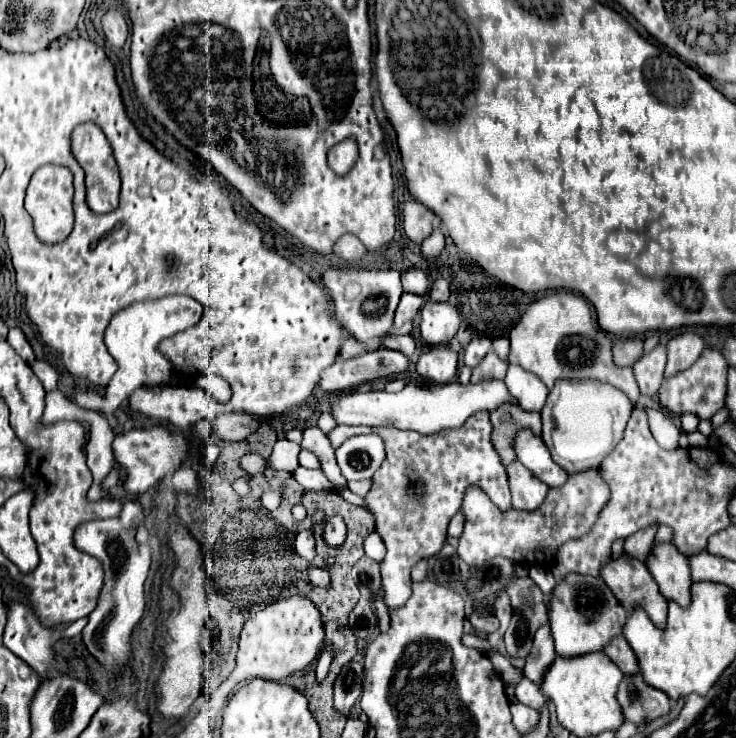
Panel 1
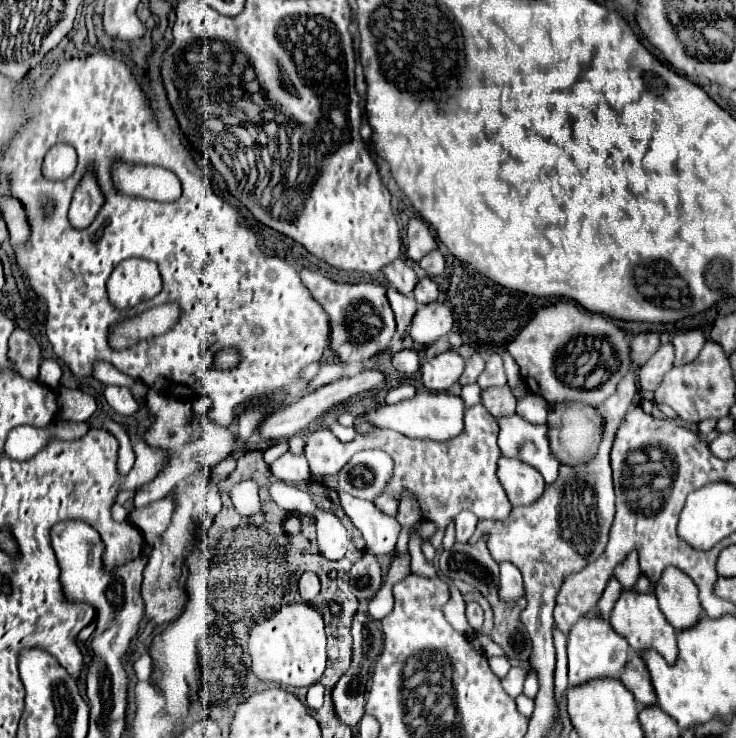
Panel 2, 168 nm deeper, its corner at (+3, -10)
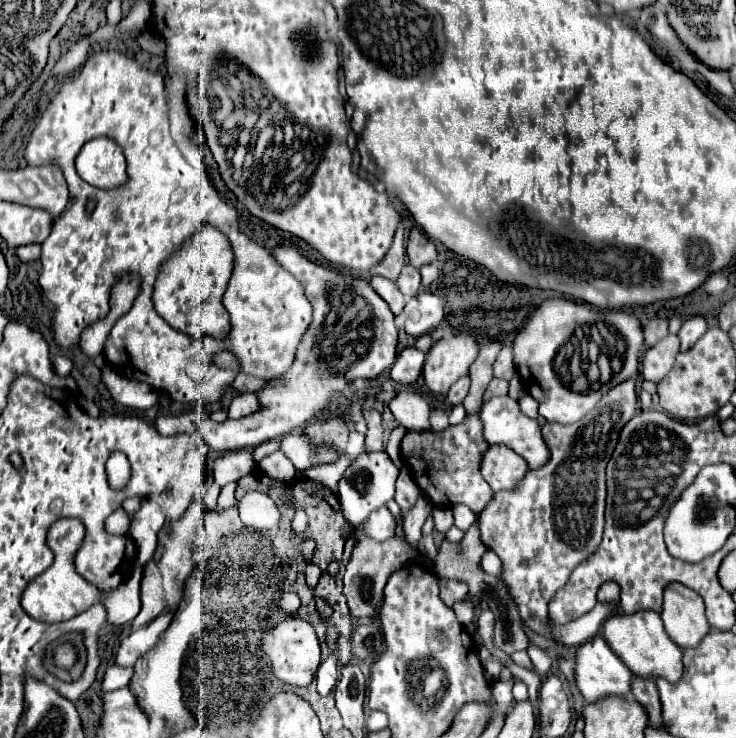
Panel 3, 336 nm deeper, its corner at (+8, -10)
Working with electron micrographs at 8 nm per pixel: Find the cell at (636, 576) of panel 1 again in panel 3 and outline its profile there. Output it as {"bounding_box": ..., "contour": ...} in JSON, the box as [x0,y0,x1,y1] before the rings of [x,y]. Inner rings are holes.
{"bounding_box":[601,612,683,682],"contour":[[[639,612],[639,614],[617,614],[605,620],[601,636],[607,640],[611,650],[621,658],[623,664],[631,670],[633,676],[639,678],[665,678],[669,682],[677,682],[683,674],[683,650],[671,642],[663,628],[663,620],[657,612]]]}

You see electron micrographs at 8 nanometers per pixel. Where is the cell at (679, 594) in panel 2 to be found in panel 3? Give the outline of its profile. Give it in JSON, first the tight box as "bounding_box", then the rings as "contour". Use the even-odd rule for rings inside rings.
{"bounding_box":[661,584,711,650],"contour":[[[669,584],[665,588],[661,618],[671,640],[683,650],[699,646],[699,640],[711,632],[703,600],[683,584]]]}

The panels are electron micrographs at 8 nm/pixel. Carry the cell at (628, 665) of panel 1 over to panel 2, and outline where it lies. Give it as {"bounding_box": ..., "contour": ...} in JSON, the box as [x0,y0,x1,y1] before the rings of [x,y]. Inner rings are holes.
{"bounding_box":[620,654,656,706],"contour":[[[638,654],[630,656],[628,666],[624,666],[624,670],[620,674],[620,682],[634,694],[638,704],[652,706],[656,702],[656,694],[654,694],[654,688],[650,684],[650,674],[648,674],[646,664],[642,662],[642,658]]]}

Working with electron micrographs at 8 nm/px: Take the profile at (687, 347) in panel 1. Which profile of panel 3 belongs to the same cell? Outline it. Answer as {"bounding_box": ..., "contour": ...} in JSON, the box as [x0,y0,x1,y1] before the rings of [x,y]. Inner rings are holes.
{"bounding_box":[679,316,707,350],"contour":[[[695,316],[695,318],[689,318],[685,320],[683,328],[679,330],[679,340],[681,340],[681,350],[689,350],[707,330],[707,322],[701,318],[701,316]]]}

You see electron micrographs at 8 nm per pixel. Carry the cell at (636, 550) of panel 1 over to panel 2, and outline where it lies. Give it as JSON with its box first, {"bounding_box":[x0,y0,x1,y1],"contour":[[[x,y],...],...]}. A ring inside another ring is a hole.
{"bounding_box":[614,552,640,588],"contour":[[[632,552],[628,554],[628,558],[624,558],[624,562],[620,562],[620,566],[616,566],[614,576],[620,580],[620,584],[624,588],[632,588],[640,576],[640,566],[638,566],[638,554]]]}

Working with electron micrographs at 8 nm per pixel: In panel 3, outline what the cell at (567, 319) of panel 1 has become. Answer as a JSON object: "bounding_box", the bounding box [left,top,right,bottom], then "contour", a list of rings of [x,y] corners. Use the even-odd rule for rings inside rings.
{"bounding_box":[513,298,643,424],"contour":[[[567,298],[545,300],[535,310],[535,314],[527,322],[527,326],[517,334],[517,338],[513,342],[515,366],[523,378],[525,390],[539,402],[539,414],[547,422],[559,422],[559,424],[577,422],[613,386],[633,378],[639,372],[639,350],[641,348],[643,348],[643,328],[641,328],[641,322],[637,316],[627,314],[623,310],[599,310],[591,304],[575,302],[575,300],[567,300]],[[591,342],[595,342],[599,346],[599,362],[603,362],[603,360],[607,362],[607,364],[599,366],[601,376],[597,380],[589,378],[591,360],[587,358],[587,350],[589,350]]]}

